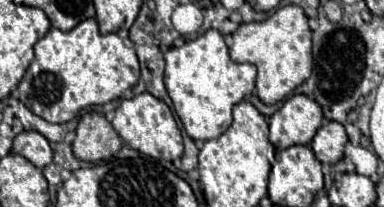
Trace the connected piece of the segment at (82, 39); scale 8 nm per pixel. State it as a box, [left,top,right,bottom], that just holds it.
[19,19,139,123]

